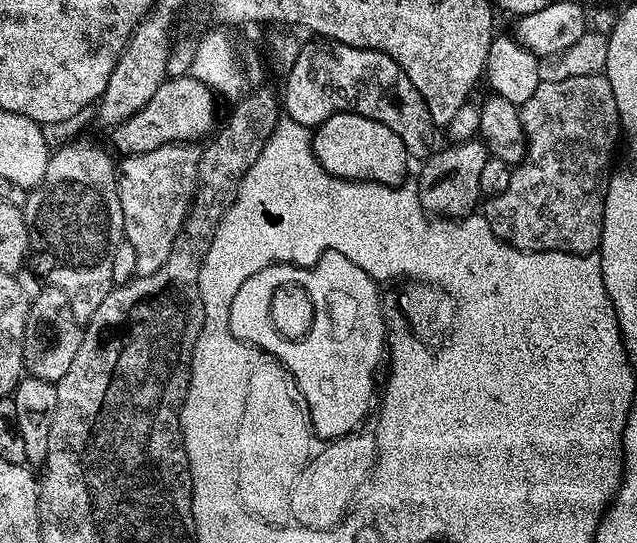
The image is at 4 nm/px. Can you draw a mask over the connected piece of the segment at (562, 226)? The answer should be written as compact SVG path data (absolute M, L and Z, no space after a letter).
M604 73L556 82L541 81L519 111L526 137L526 155L511 170L508 189L493 196L484 211L495 239L521 251L566 251L584 256L589 256L590 251L597 252L602 246L604 201L614 165L612 153L621 136L621 119L611 82Z

